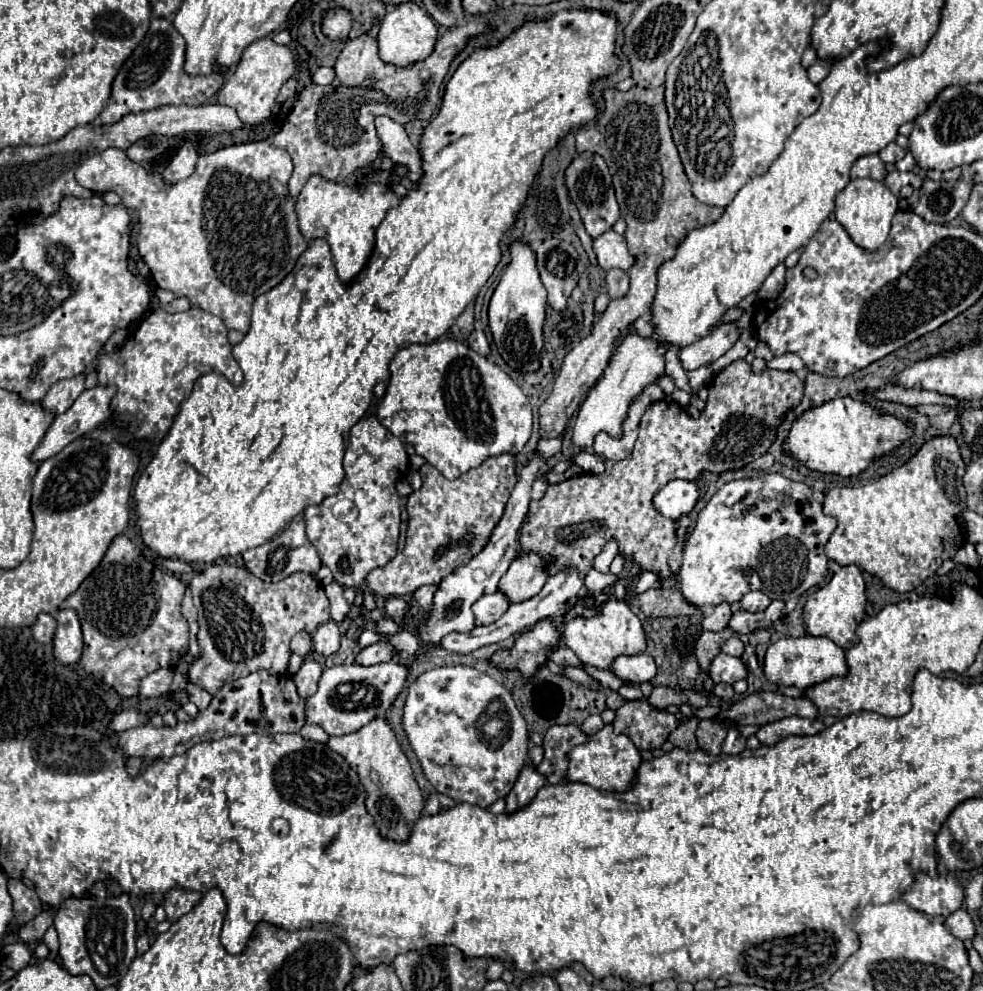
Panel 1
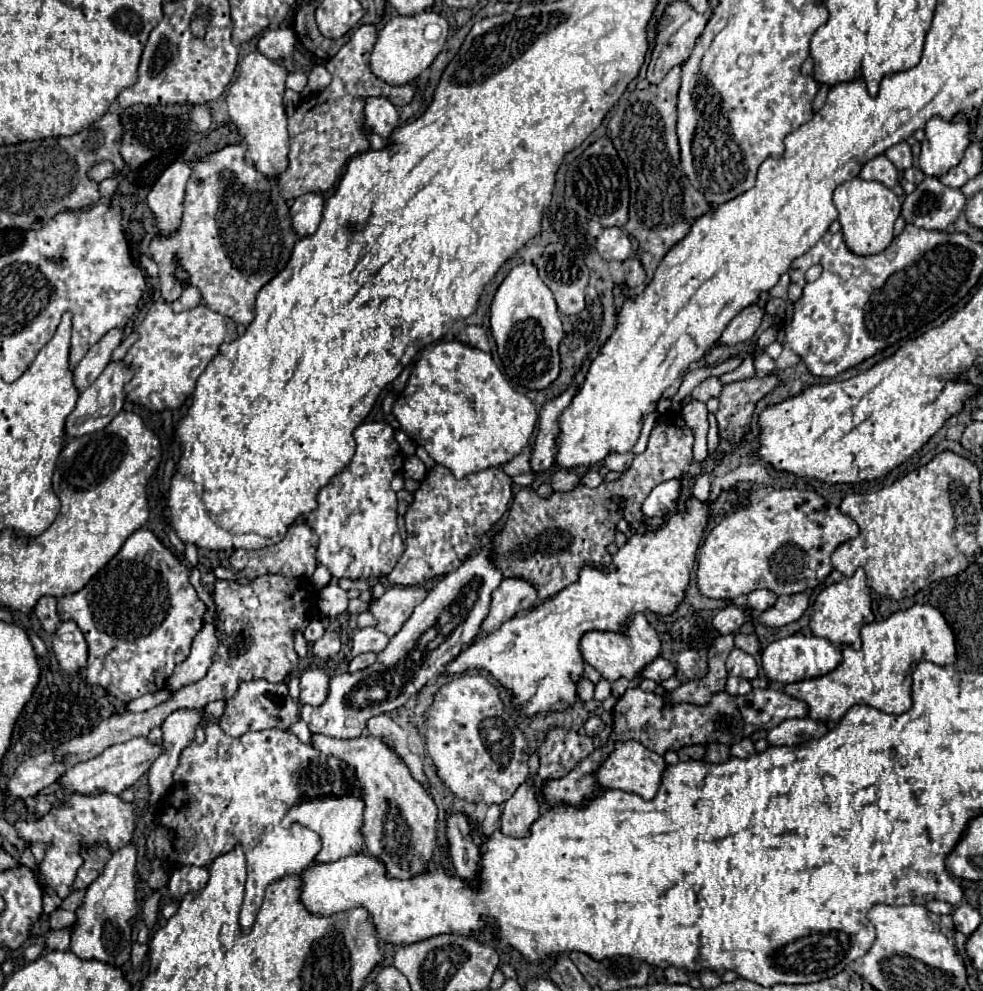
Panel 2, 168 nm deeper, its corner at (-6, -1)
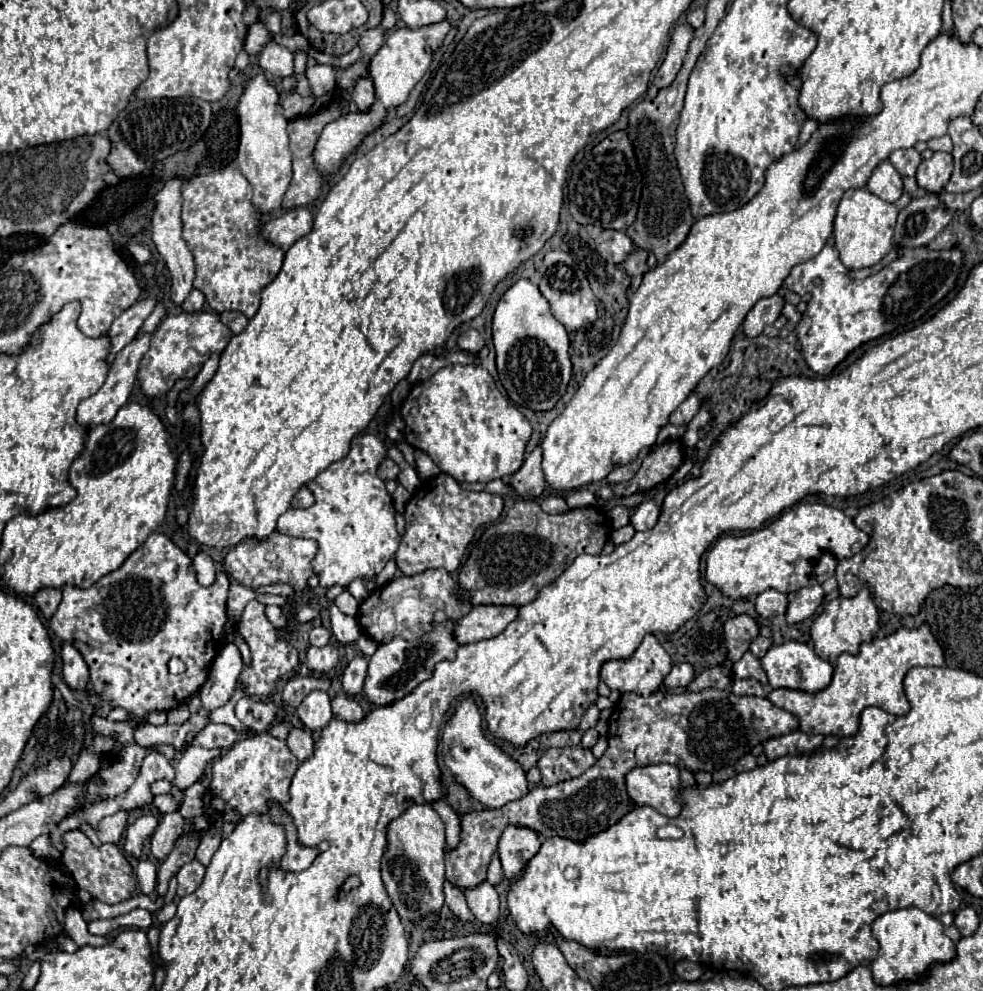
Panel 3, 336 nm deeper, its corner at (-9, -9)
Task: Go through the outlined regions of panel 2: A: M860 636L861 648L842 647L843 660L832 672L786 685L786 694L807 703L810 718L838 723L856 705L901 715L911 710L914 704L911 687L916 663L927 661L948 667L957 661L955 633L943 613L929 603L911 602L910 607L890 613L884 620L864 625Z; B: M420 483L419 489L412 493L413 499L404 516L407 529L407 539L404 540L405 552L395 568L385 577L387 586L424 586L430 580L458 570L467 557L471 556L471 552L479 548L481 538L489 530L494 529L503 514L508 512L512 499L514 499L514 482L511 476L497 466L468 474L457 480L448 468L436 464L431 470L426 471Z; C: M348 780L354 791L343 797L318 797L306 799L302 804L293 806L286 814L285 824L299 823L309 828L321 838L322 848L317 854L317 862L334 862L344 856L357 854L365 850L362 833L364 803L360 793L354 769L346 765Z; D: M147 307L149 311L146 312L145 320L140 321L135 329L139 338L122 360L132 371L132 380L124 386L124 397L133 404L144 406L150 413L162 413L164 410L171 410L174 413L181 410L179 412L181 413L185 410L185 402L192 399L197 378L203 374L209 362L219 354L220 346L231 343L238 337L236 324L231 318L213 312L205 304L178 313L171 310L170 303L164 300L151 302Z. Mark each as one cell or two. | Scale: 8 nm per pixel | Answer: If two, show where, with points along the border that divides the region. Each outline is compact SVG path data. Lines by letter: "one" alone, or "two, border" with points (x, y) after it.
A: one
B: one
C: one
D: one

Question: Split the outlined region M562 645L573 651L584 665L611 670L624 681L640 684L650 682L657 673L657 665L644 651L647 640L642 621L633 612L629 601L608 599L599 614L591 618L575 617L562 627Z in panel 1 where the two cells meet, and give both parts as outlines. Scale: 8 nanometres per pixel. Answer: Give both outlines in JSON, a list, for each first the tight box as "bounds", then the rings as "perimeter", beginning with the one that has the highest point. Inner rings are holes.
[{"bounds":[562,599,647,670],"perimeter":[[[608,599],[594,617],[575,617],[565,623],[562,627],[562,645],[573,651],[582,664],[610,670],[616,657],[643,653],[647,649],[647,640],[642,621],[633,612],[629,601]]]},{"bounds":[610,652,657,684],"perimeter":[[[643,652],[638,655],[616,657],[610,670],[624,681],[640,684],[655,678],[657,665],[651,655]]]}]

